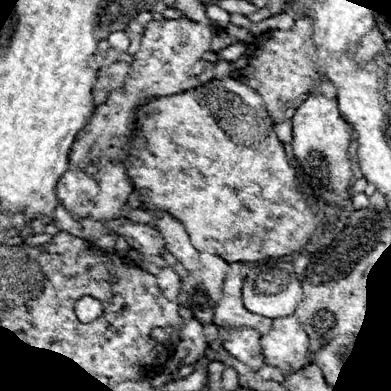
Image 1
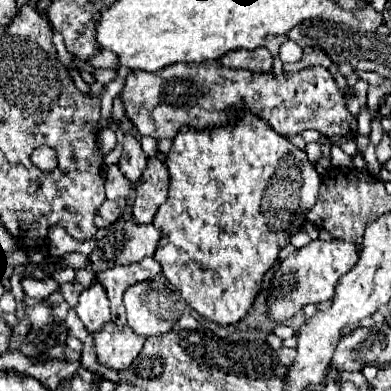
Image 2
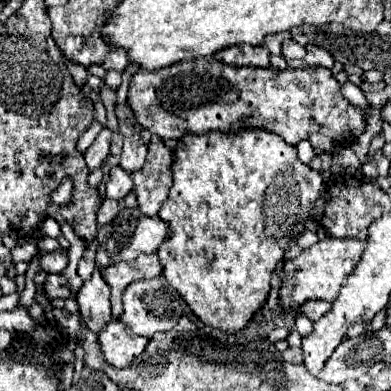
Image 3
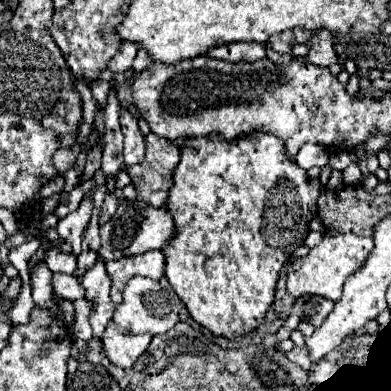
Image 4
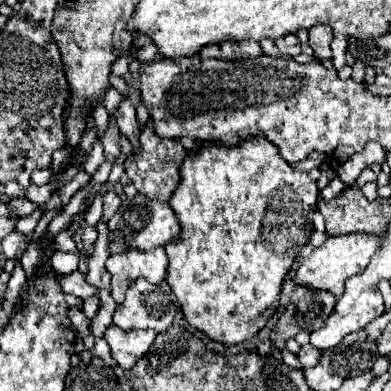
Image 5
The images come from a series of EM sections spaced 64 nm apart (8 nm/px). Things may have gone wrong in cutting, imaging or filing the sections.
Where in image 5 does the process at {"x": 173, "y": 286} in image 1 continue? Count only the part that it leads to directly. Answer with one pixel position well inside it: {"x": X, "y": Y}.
{"x": 112, "y": 201}

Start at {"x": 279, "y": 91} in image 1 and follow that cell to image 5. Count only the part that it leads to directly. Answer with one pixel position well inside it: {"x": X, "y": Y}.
{"x": 350, "y": 213}

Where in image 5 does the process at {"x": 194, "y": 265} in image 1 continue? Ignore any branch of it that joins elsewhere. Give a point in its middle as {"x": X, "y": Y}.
{"x": 155, "y": 172}

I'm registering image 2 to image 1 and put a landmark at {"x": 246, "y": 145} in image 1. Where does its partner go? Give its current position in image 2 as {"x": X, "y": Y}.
{"x": 265, "y": 214}

